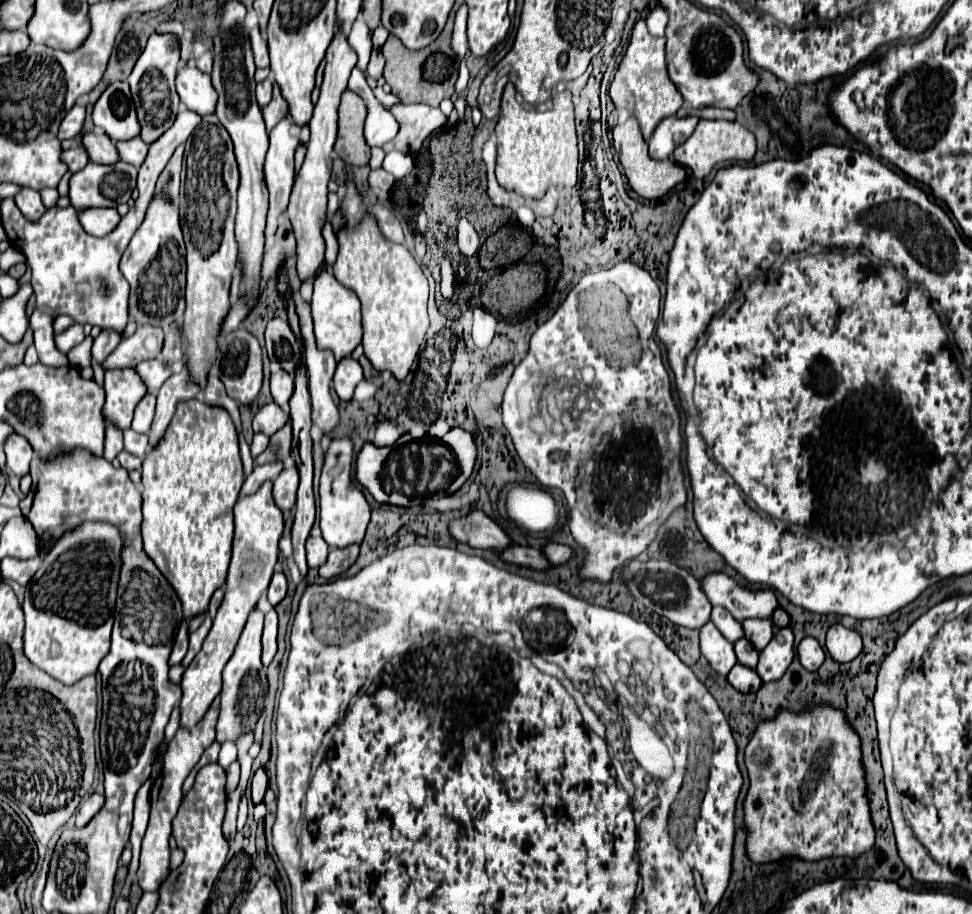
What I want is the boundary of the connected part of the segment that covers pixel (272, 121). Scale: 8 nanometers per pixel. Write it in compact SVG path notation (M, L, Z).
M274 84L274 96L272 96L270 104L266 104L266 108L262 108L262 114L264 114L264 120L266 120L266 128L268 130L272 130L280 122L280 118L284 114L288 114L288 104L282 98L280 88L276 84Z

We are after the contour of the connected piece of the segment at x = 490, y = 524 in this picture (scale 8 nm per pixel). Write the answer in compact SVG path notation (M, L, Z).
M472 510L462 518L450 520L448 530L456 542L468 544L472 548L500 552L510 544L510 538L506 536L506 532L482 510Z

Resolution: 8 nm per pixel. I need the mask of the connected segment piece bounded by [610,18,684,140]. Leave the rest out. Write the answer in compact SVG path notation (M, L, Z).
M640 18L632 30L632 38L620 62L620 68L616 70L614 80L610 84L610 96L614 104L618 108L628 108L636 116L644 140L650 140L660 120L674 116L684 104L680 92L674 88L674 82L668 78L665 45L666 38L652 36L646 28L646 22Z

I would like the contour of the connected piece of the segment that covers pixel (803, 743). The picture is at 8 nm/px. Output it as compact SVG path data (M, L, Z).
M816 706L804 714L790 714L784 710L774 720L760 722L746 746L744 762L750 776L750 790L744 800L750 860L774 862L784 856L822 860L828 856L860 856L874 848L876 834L866 798L860 738L846 722L842 710L832 706Z

